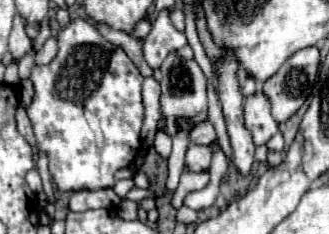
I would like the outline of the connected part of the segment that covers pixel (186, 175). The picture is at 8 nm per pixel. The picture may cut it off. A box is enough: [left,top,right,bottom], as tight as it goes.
[171,172,209,210]

